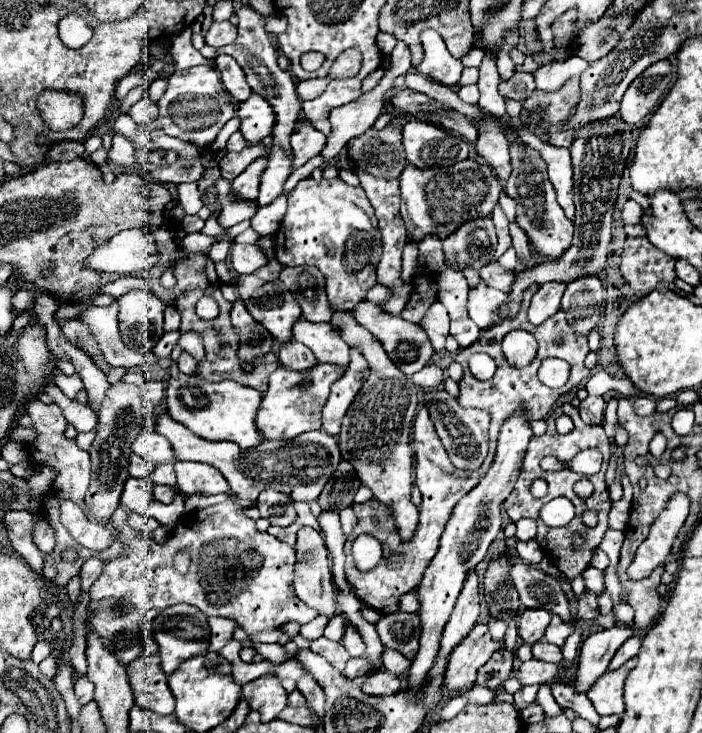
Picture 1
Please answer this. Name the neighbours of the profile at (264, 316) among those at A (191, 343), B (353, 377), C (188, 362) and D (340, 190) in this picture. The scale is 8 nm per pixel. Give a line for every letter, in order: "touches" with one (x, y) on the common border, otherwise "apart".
A: apart
B: apart
C: apart
D: touches (278, 261)

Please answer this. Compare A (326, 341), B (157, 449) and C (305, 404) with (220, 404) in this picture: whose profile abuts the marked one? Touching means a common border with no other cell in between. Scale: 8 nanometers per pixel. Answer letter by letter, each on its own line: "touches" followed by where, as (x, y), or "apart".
A: apart
B: apart
C: touches (255, 421)

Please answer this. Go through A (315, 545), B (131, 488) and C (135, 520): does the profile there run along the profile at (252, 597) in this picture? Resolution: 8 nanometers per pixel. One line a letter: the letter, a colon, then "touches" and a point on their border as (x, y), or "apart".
A: touches (294, 588)
B: touches (125, 507)
C: touches (129, 525)

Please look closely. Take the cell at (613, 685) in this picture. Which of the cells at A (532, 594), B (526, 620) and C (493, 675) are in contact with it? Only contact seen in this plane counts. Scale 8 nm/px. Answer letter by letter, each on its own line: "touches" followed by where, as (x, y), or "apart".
A: apart
B: apart
C: apart

